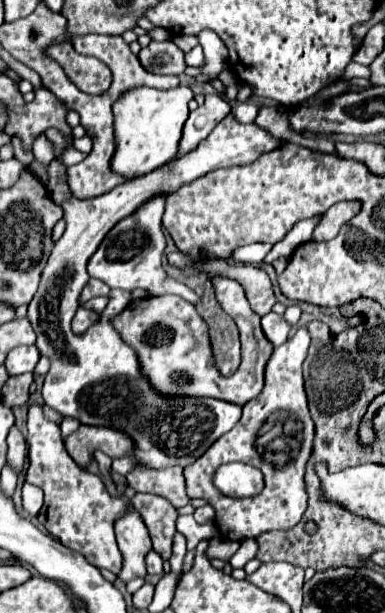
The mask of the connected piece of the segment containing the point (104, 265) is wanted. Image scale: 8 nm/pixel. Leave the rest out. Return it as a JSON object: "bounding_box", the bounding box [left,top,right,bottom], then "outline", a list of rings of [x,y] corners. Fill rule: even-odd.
{"bounding_box":[88,194,200,305],"outline":[[[158,194],[150,198],[142,208],[136,208],[134,214],[122,218],[102,240],[94,256],[88,260],[88,274],[92,278],[102,280],[110,288],[120,290],[134,290],[142,288],[148,292],[148,296],[164,296],[164,294],[178,294],[186,298],[188,302],[197,305],[200,298],[184,284],[176,282],[162,270],[162,252],[166,248],[166,238],[162,232],[162,214],[164,214],[166,196]]]}

